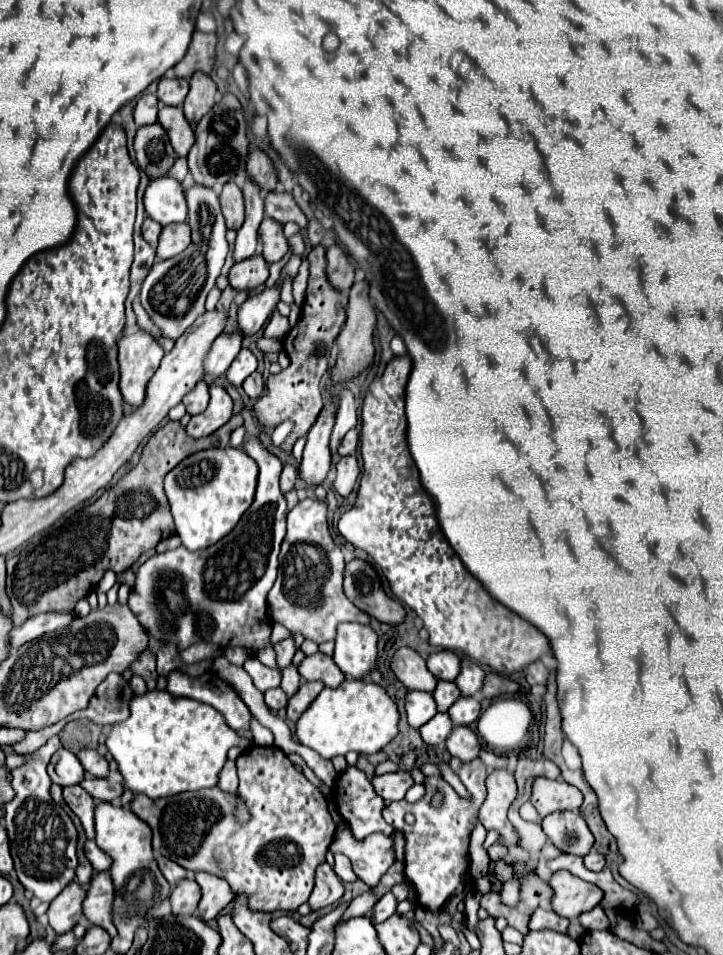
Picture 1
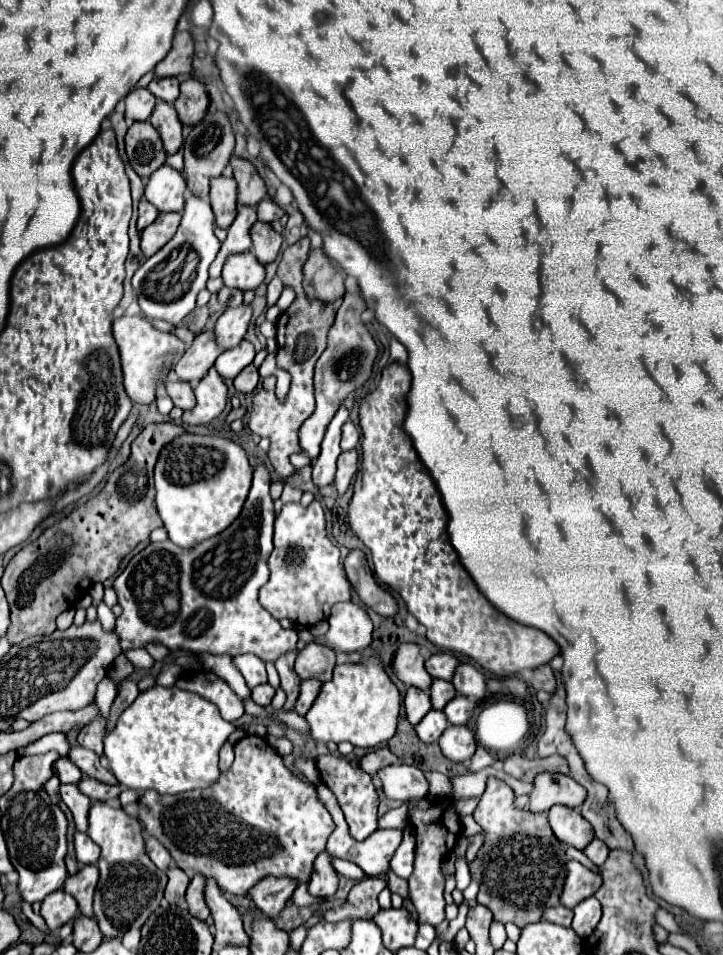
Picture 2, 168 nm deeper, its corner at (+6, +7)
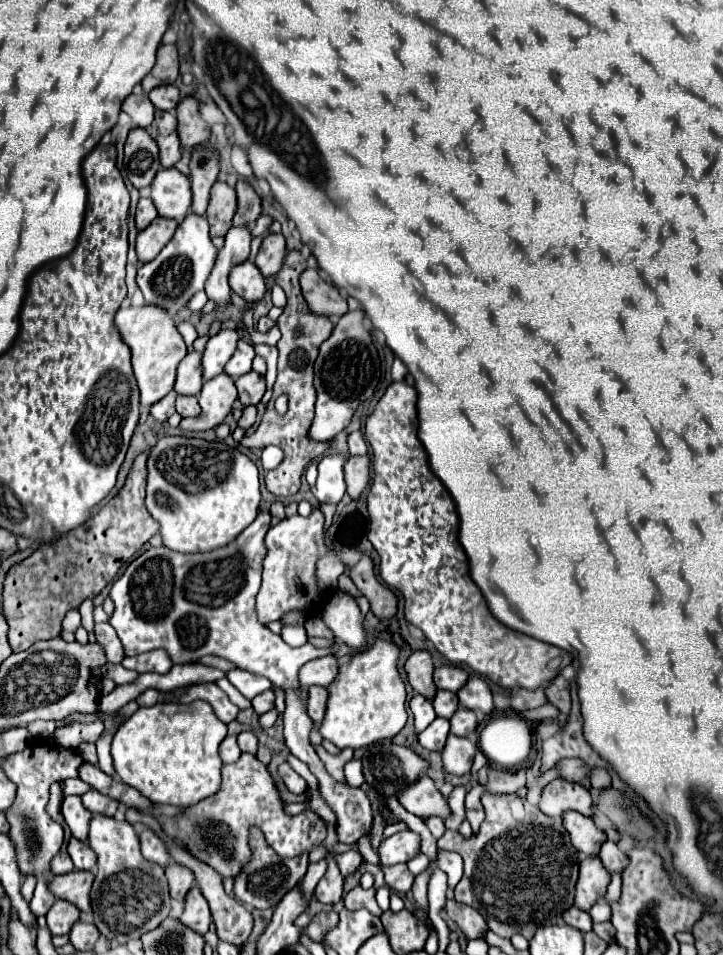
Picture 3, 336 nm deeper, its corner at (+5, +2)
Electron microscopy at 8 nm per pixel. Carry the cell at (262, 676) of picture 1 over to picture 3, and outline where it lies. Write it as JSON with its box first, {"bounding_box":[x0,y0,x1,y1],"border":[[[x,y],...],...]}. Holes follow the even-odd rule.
{"bounding_box":[226,668,272,700],"border":[[[234,668],[234,670],[230,670],[226,676],[228,676],[228,680],[230,680],[248,700],[252,700],[254,696],[258,696],[258,694],[262,694],[264,690],[270,690],[270,688],[272,688],[270,680],[266,680],[266,678],[258,676],[258,674],[252,674],[252,672],[248,672],[248,670]]]}

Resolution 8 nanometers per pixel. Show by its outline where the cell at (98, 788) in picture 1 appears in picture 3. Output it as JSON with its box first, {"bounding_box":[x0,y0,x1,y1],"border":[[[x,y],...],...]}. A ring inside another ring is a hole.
{"bounding_box":[82,790,118,816],"border":[[[88,790],[82,794],[82,804],[92,812],[92,814],[104,814],[104,816],[114,816],[118,808],[118,800],[108,798],[96,790]]]}

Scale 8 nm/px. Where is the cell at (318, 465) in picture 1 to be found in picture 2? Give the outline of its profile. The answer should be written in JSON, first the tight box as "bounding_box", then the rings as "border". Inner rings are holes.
{"bounding_box":[299,293,377,461],"border":[[[345,293],[343,305],[339,307],[337,319],[335,319],[335,323],[329,331],[329,337],[327,337],[327,349],[323,351],[323,355],[319,357],[319,361],[315,365],[317,407],[315,407],[313,415],[309,419],[305,419],[305,423],[299,429],[299,443],[301,443],[303,451],[313,461],[319,455],[319,445],[323,441],[327,425],[331,423],[331,419],[339,411],[339,407],[343,405],[343,399],[349,393],[359,391],[367,383],[367,379],[371,377],[373,363],[375,363],[375,357],[377,357],[377,345],[375,345],[371,333],[367,331],[367,327],[361,321],[363,311],[365,311],[363,297],[359,293]]]}

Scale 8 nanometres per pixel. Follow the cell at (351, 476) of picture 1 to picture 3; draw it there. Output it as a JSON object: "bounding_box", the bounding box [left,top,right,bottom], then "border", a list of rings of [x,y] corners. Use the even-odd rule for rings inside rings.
{"bounding_box":[344,456,370,500],"border":[[[350,456],[344,464],[344,480],[346,480],[346,494],[356,500],[362,490],[368,486],[370,480],[370,458],[368,456]]]}

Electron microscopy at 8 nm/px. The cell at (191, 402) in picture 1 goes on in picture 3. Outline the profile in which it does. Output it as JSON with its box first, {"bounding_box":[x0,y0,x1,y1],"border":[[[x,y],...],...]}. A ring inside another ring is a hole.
{"bounding_box":[176,396,200,418],"border":[[[178,396],[176,398],[176,412],[186,418],[186,416],[198,416],[200,414],[200,404],[196,396]]]}

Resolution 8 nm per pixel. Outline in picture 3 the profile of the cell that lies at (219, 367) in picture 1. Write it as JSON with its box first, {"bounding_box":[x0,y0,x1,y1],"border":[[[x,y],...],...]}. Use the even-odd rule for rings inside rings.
{"bounding_box":[174,350,202,394],"border":[[[194,350],[178,366],[174,390],[178,394],[198,394],[202,384],[202,354]]]}

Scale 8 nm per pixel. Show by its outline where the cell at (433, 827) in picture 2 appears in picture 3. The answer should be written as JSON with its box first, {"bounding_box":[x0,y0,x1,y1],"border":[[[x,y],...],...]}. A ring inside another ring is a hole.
{"bounding_box":[412,868,432,912],"border":[[[426,868],[424,872],[420,872],[416,876],[414,886],[412,886],[412,896],[414,896],[416,908],[422,910],[422,912],[428,912],[428,882],[430,882],[430,876],[432,876],[432,868]]]}

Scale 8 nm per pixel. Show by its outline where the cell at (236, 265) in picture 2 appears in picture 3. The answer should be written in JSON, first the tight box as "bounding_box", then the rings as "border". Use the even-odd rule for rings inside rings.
{"bounding_box":[230,260,266,302],"border":[[[246,260],[242,264],[236,264],[230,272],[230,288],[242,296],[246,302],[260,302],[264,292],[266,292],[266,284],[264,284],[264,276],[262,272],[258,272],[258,268]]]}

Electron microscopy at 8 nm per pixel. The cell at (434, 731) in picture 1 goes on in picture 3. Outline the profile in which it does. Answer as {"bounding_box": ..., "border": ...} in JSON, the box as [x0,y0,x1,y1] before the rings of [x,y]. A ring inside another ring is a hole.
{"bounding_box":[418,718,450,750],"border":[[[436,718],[424,732],[418,734],[418,742],[426,750],[442,750],[450,732],[450,724],[446,718]]]}

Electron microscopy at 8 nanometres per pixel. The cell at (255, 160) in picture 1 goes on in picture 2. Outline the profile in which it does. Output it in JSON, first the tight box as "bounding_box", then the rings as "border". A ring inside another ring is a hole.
{"bounding_box":[231,157,267,207],"border":[[[233,157],[231,165],[235,171],[235,181],[237,181],[237,203],[255,207],[261,199],[267,197],[265,181],[257,175],[255,167],[245,159]]]}

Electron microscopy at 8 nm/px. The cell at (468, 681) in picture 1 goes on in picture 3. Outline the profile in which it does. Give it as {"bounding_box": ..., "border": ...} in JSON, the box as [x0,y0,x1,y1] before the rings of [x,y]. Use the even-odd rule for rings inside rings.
{"bounding_box":[458,676,492,714],"border":[[[470,676],[470,680],[458,690],[458,700],[464,708],[482,710],[484,714],[492,712],[492,692],[480,676]]]}

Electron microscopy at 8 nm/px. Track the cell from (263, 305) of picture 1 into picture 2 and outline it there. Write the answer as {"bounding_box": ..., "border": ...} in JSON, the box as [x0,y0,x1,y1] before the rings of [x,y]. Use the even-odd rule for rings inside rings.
{"bounding_box":[213,305,251,351],"border":[[[239,305],[235,309],[227,309],[217,319],[217,325],[213,329],[217,345],[223,351],[237,347],[249,327],[249,321],[251,321],[251,307],[249,305]]]}

